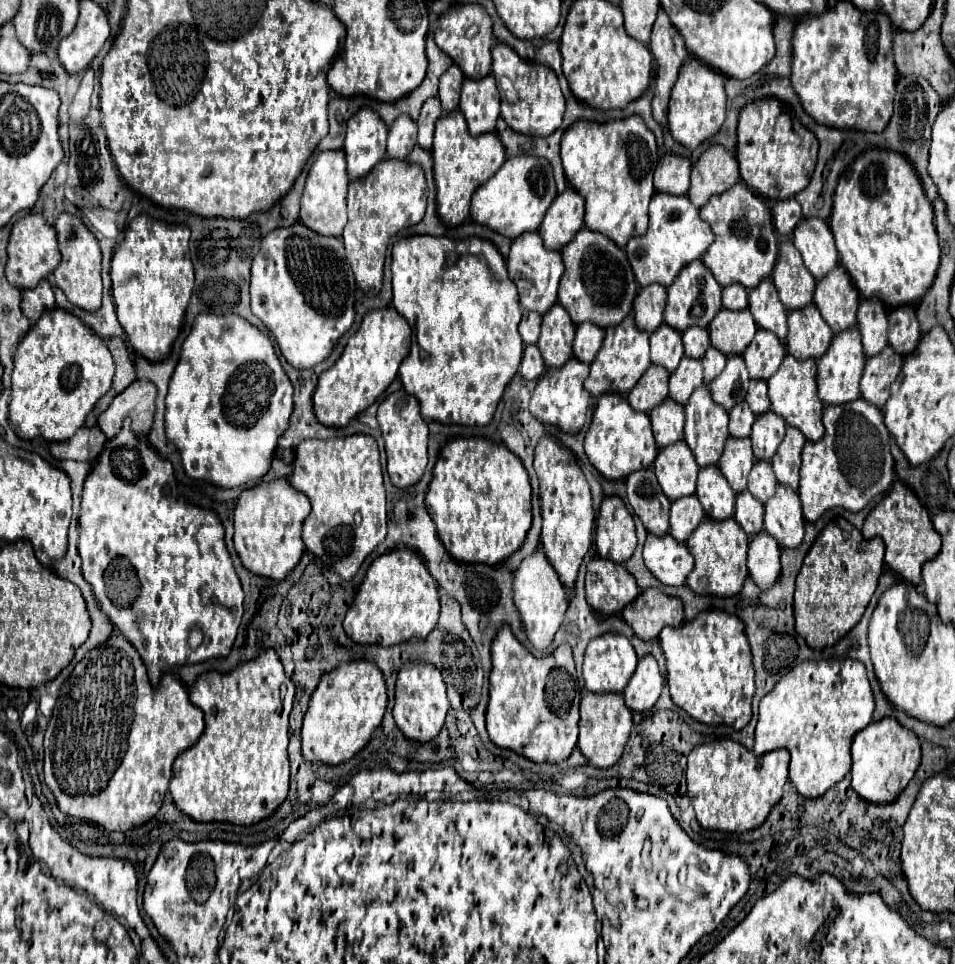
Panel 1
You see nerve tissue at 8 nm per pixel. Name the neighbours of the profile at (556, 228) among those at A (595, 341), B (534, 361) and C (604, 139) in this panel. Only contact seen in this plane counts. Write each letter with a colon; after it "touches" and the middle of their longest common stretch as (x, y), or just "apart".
A: apart
B: apart
C: touches (584, 202)

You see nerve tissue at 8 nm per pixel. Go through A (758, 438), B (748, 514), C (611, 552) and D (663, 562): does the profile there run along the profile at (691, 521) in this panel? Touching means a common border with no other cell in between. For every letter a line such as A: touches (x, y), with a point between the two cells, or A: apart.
A: apart
B: apart
C: apart
D: touches (675, 538)

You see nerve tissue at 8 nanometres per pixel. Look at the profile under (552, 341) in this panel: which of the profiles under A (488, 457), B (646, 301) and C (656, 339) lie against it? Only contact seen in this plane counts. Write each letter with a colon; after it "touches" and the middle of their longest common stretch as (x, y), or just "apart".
A: apart
B: apart
C: apart

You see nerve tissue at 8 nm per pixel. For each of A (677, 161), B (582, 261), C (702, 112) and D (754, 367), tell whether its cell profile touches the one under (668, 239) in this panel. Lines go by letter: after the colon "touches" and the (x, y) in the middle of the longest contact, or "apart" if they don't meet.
A: touches (670, 193)
B: touches (631, 267)
C: apart
D: apart

